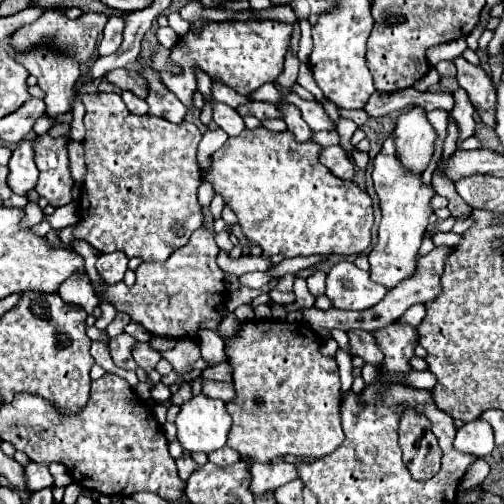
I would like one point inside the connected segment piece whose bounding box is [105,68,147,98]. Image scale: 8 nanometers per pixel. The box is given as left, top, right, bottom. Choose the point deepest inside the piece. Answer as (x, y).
(131, 80)

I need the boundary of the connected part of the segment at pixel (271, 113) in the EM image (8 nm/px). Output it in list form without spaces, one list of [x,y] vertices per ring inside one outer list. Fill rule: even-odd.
[[[251,102],[251,104],[239,106],[237,112],[239,112],[241,116],[253,114],[253,116],[259,118],[259,120],[265,120],[265,118],[283,118],[283,112],[279,110],[279,106],[267,104],[267,102]]]

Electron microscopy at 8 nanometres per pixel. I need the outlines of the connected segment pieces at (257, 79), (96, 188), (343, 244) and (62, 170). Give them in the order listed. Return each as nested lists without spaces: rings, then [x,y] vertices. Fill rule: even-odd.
[[[277,20],[263,22],[207,22],[201,32],[187,32],[171,48],[171,64],[181,68],[179,74],[161,70],[159,76],[163,84],[189,108],[193,106],[193,94],[197,92],[195,68],[203,70],[215,82],[223,82],[235,92],[247,96],[283,72],[283,62],[287,54],[287,44],[291,40],[291,24]]]
[[[81,94],[81,100],[87,108],[87,114],[85,114],[85,140],[83,140],[83,148],[85,148],[85,166],[87,166],[87,174],[83,178],[83,192],[81,192],[81,220],[77,222],[77,226],[69,226],[65,230],[59,230],[57,236],[63,244],[69,244],[73,238],[83,238],[87,240],[93,248],[97,248],[99,252],[115,252],[115,250],[121,250],[125,252],[129,258],[133,256],[139,256],[141,260],[145,262],[163,262],[167,260],[177,248],[185,246],[189,242],[189,236],[203,226],[203,212],[201,212],[201,206],[197,202],[197,188],[199,184],[203,182],[203,174],[201,174],[201,168],[195,160],[197,156],[197,146],[199,146],[199,140],[201,140],[201,132],[197,130],[197,126],[193,126],[191,122],[183,122],[183,124],[171,124],[167,122],[165,118],[157,118],[157,116],[151,116],[151,114],[145,114],[145,116],[135,116],[127,110],[127,106],[123,104],[121,96],[119,94]]]
[[[263,126],[255,130],[243,130],[239,136],[229,138],[221,150],[213,154],[213,168],[205,174],[205,180],[213,182],[215,192],[225,198],[225,204],[233,208],[243,228],[243,234],[263,248],[263,258],[269,258],[277,266],[285,258],[311,256],[311,254],[361,254],[371,244],[373,226],[373,202],[365,190],[355,182],[335,178],[319,162],[319,146],[315,142],[299,144],[291,132],[271,132]]]
[[[41,134],[37,136],[37,142],[33,146],[33,158],[39,168],[39,182],[37,182],[37,194],[45,196],[47,202],[55,208],[69,204],[73,180],[67,170],[67,138],[65,136],[49,136]]]

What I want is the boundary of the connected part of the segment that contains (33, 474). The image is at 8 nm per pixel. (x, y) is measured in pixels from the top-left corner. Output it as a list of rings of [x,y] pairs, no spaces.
[[[29,462],[27,466],[23,466],[23,476],[27,478],[29,492],[37,492],[37,490],[43,490],[47,486],[53,486],[53,476],[49,474],[49,470],[35,464],[35,462]]]

